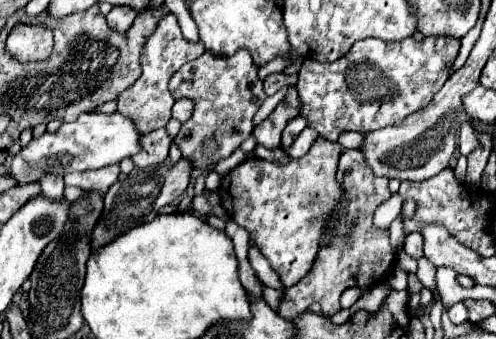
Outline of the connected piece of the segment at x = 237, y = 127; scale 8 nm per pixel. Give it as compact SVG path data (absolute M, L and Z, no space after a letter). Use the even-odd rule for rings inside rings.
M238 50L234 56L214 56L204 52L200 58L186 62L170 80L170 92L174 98L194 100L194 114L182 124L174 144L180 148L182 158L192 162L194 170L206 170L212 162L228 158L240 144L252 134L254 114L266 100L262 90L262 80L258 78L258 68L246 50ZM206 138L214 138L218 148L206 158L202 154L202 144Z

